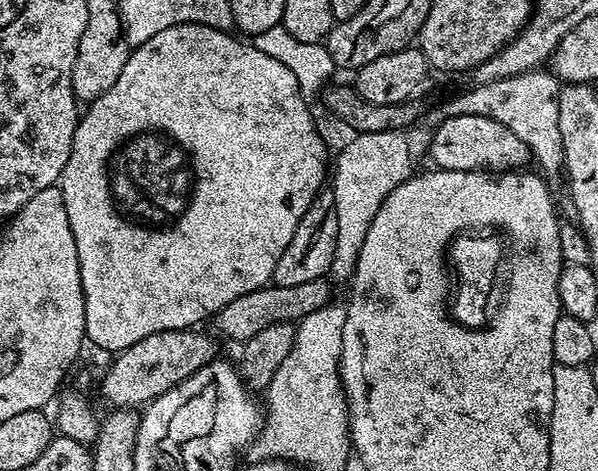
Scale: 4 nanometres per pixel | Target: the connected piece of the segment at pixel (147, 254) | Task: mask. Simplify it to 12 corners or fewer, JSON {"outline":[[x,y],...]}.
{"outline":[[135,47],[58,185],[89,343],[269,285],[325,185],[286,64]]}

